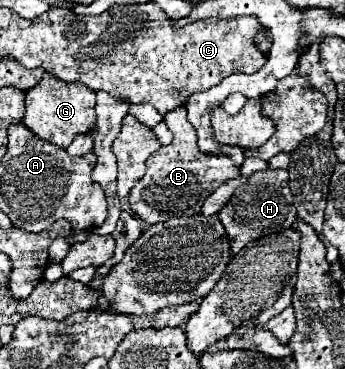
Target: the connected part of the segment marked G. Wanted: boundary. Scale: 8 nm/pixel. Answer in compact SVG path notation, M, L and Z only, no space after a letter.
M46 73L42 81L26 93L26 113L22 121L34 135L40 135L42 139L66 149L76 135L88 133L96 123L94 103L96 93L92 89L84 87L82 83L64 83Z

